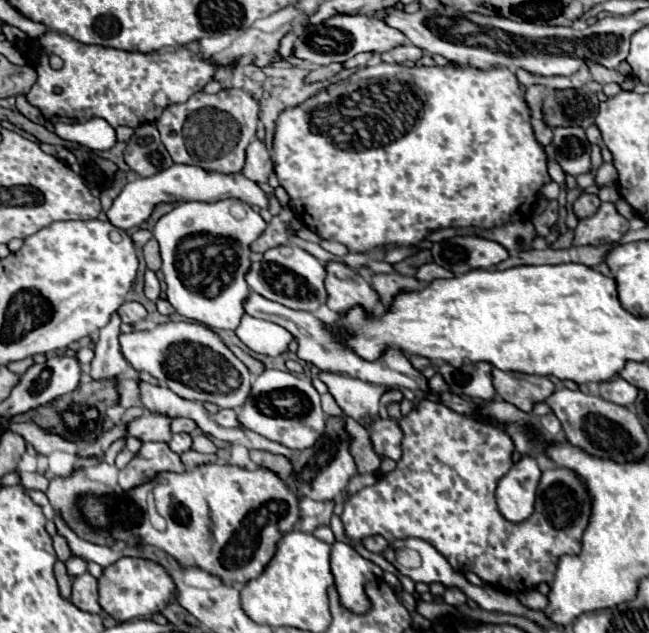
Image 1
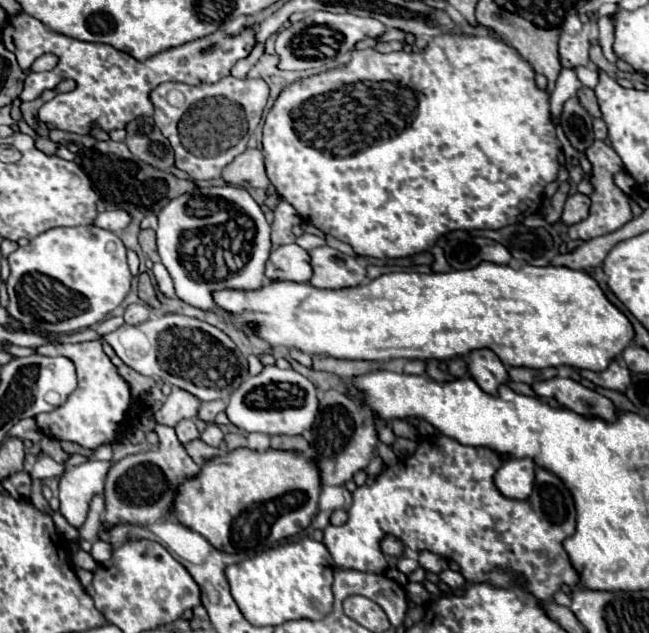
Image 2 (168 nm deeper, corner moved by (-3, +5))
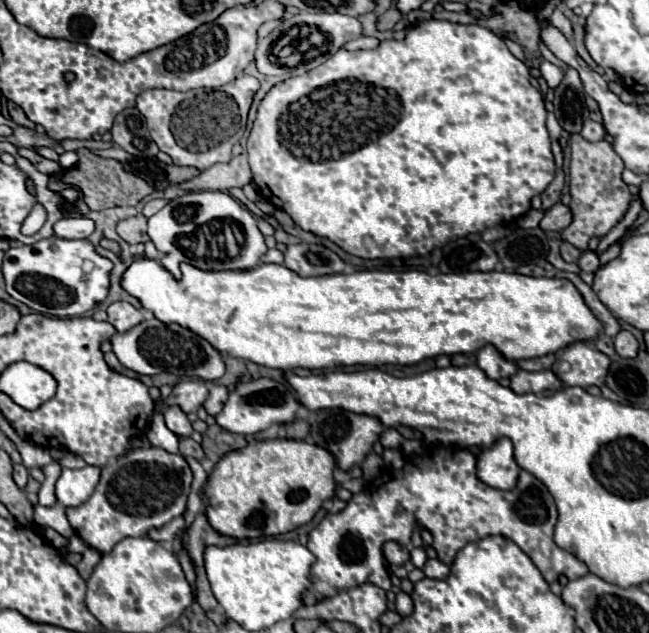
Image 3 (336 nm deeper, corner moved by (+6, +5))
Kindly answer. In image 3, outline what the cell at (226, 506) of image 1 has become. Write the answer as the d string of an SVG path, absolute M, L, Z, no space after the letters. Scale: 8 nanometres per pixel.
M268 439L256 441L252 447L246 445L246 449L238 449L222 457L222 461L218 461L214 467L214 473L208 477L208 483L204 487L204 497L208 499L208 521L214 525L214 529L218 529L218 533L236 539L258 539L262 535L288 533L300 525L306 525L322 507L322 503L334 497L334 469L334 455L320 445L310 445L306 441Z

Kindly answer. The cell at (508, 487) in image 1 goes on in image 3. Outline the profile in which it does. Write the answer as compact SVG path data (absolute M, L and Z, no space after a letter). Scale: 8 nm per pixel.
M502 437L492 447L482 447L476 455L476 473L490 487L512 489L520 473L520 467L514 461L512 441Z

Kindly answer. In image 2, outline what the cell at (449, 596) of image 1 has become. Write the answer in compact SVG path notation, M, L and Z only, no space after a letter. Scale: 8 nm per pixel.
M451 569L443 571L439 577L441 577L441 581L443 581L445 585L449 585L451 589L463 589L463 587L467 585L465 577L463 577L461 573L457 573L457 571L451 571Z

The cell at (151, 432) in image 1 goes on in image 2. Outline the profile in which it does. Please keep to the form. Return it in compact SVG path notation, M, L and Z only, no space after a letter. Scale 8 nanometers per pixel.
M173 389L173 393L165 399L163 407L153 413L155 423L175 427L179 419L193 419L199 409L199 399L191 397L191 393L183 389Z

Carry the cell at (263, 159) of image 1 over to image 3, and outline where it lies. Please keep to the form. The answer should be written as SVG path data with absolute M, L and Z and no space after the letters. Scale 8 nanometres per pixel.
M246 153L232 157L228 163L212 165L210 169L202 171L198 177L180 183L184 191L228 191L232 187L244 187L252 183L252 171L248 165Z

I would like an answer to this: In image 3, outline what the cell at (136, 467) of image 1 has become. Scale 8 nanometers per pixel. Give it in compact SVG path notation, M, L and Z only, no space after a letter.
M140 447L134 451L128 451L122 457L112 459L102 467L100 483L96 485L92 497L78 505L68 507L66 515L74 529L74 533L88 543L88 547L96 549L98 553L108 553L120 539L124 537L148 537L150 529L160 529L174 517L182 515L186 511L186 501L190 495L192 485L192 471L188 467L188 461L180 453L168 453L158 447Z

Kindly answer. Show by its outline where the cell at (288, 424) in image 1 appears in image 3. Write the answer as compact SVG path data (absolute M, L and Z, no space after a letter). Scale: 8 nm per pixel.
M256 379L250 383L240 383L224 403L224 409L216 415L216 423L238 435L252 435L258 431L268 429L274 423L286 423L296 417L296 409L300 407L296 393L290 389L290 385L282 381L272 381L272 379Z

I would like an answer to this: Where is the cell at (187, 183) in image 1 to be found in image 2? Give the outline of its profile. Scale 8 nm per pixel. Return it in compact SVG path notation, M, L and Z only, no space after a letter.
M115 209L115 211L103 211L97 215L97 219L93 221L93 225L99 225L103 229L111 229L111 231L121 231L131 223L131 213L127 209Z

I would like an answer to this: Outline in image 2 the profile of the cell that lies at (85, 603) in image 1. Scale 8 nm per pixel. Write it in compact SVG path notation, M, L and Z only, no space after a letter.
M85 551L75 553L75 555L73 555L73 561L75 561L79 567L87 569L87 571L95 571L95 567L97 567L97 561L95 561L89 553L85 553Z

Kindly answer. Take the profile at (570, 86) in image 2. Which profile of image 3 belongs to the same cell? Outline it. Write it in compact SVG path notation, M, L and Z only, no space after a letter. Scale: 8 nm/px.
M544 61L544 63L540 65L540 73L542 73L542 77L548 81L548 87L552 87L552 89L556 89L558 81L562 81L562 69L556 67L556 65L552 65L550 61Z

